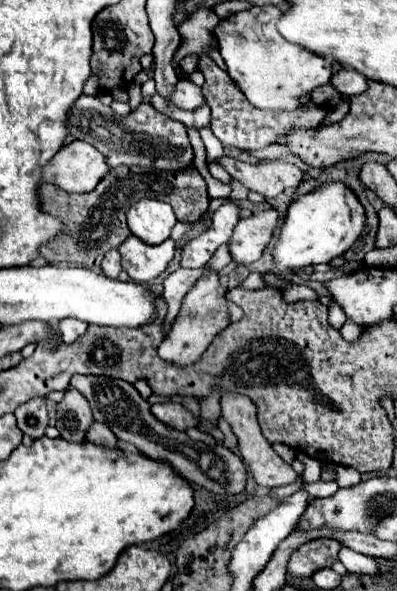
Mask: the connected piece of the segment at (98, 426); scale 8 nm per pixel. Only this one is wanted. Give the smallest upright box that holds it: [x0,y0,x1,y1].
[87,423,117,447]

